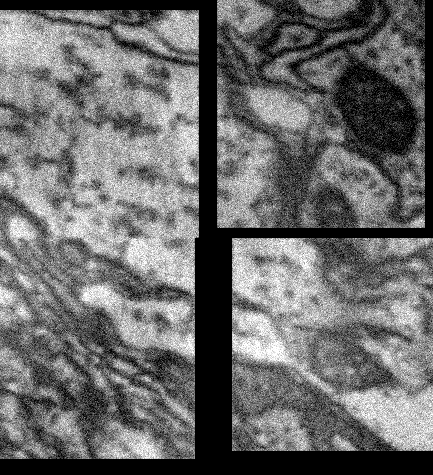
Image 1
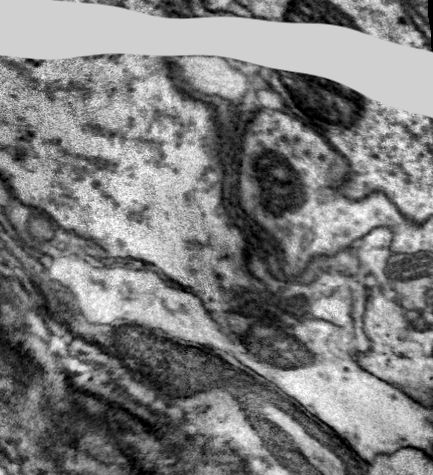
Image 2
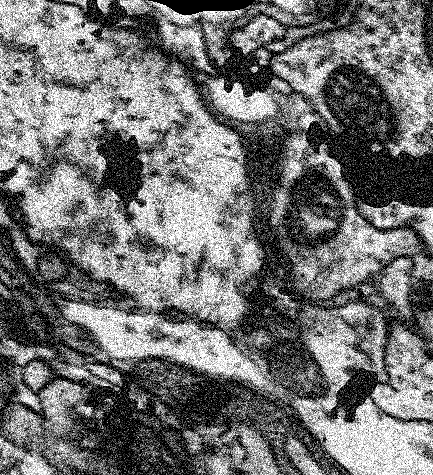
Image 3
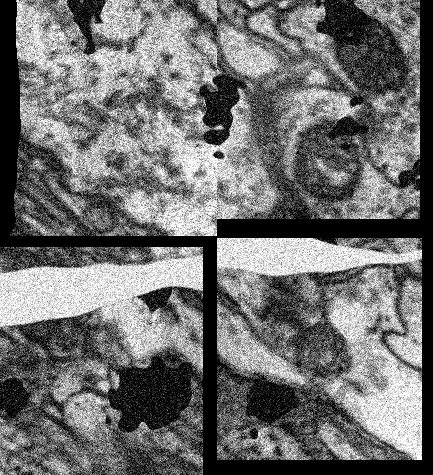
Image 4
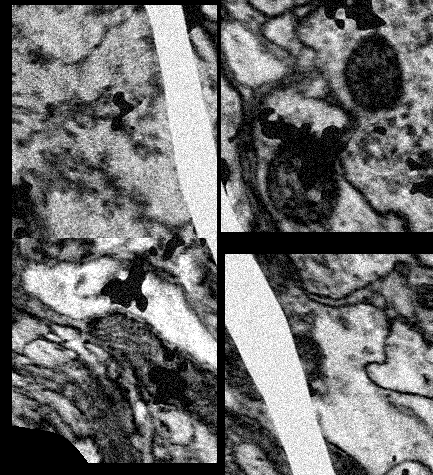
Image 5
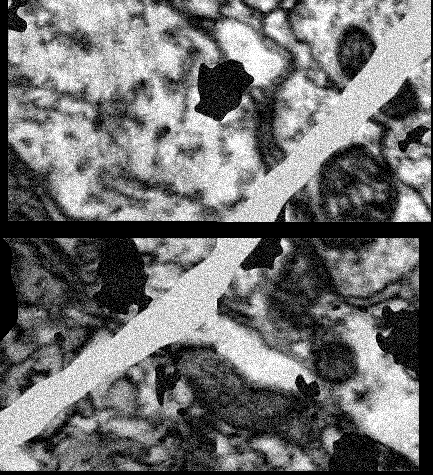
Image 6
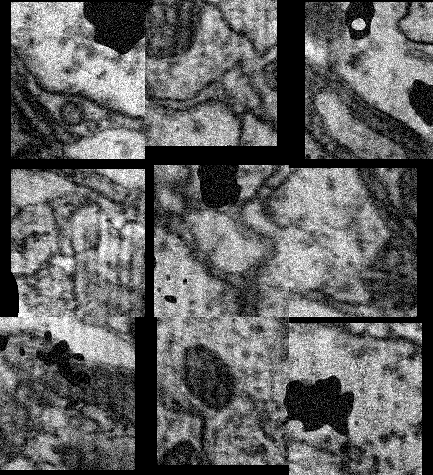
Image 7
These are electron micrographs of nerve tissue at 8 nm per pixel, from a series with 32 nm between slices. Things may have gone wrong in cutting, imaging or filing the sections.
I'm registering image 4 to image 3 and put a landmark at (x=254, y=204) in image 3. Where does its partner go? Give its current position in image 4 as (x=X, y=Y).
(x=267, y=154)

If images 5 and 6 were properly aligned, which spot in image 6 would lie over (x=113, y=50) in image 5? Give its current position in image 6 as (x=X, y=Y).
(x=140, y=39)

